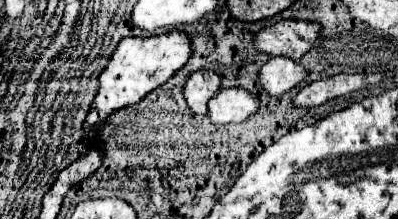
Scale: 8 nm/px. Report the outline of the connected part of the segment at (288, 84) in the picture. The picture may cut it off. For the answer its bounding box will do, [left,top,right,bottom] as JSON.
[259,56,309,96]

